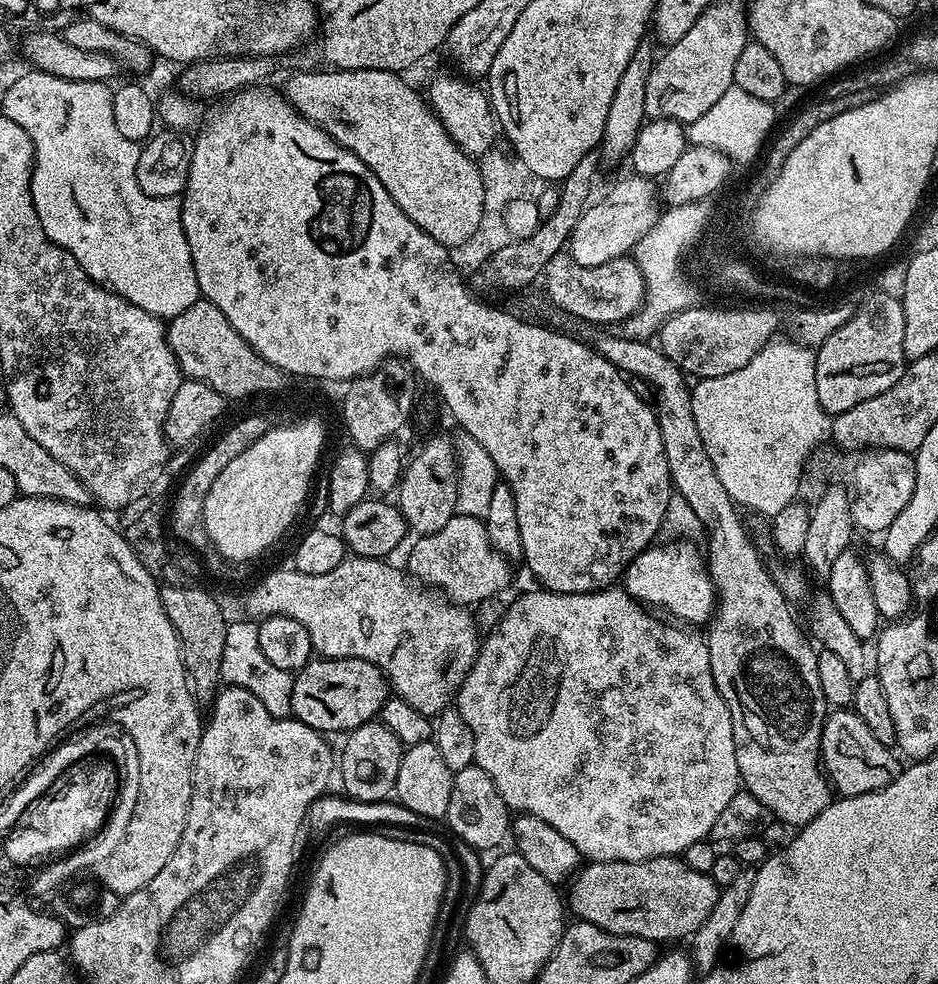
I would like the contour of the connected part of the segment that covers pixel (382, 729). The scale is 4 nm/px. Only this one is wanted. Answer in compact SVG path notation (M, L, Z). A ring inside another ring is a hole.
M369 722L358 726L343 737L344 749L338 752L338 776L344 779L343 791L353 800L384 802L393 795L398 766L404 757L405 745L387 726L379 722Z

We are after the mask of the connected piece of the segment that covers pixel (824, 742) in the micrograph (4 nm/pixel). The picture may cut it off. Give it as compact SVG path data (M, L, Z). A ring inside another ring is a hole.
M837 708L825 715L820 739L820 762L824 775L840 796L870 794L890 786L890 782L894 782L902 771L902 764L896 761L895 755L897 753L889 745L878 742L878 738L870 734L866 722L862 722L856 712Z

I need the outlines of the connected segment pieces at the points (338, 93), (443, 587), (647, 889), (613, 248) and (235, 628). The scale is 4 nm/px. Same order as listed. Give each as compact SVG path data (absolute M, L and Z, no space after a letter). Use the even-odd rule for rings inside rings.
M341 68L323 71L324 72L300 72L297 76L290 77L288 85L282 88L284 99L287 100L296 111L303 112L304 117L318 125L323 132L330 134L333 140L339 142L343 148L349 148L349 150L375 174L378 178L378 182L382 182L382 186L386 186L390 198L394 198L394 202L400 207L402 214L406 214L406 218L410 218L422 231L426 234L430 234L430 238L434 238L447 249L454 248L458 246L459 243L466 242L470 236L474 234L474 230L478 229L484 212L480 165L473 157L468 156L454 143L450 138L450 134L442 126L442 122L426 103L425 97L421 95L421 93L419 96L419 94L403 80L405 78L403 75L394 72L387 72L386 70L342 70Z
M454 515L442 530L415 542L408 552L407 571L421 584L443 592L451 603L480 604L498 595L512 576L513 565L491 544L485 521L479 516Z
M659 856L638 862L588 862L571 877L568 886L566 908L571 915L573 912L576 920L590 922L610 934L657 942L680 940L683 936L684 939L691 938L698 926L706 922L721 894L709 873L690 870L683 859L675 856Z
M628 174L604 197L587 206L566 245L571 259L587 268L597 268L631 253L628 251L643 241L660 213L659 207L654 207L655 202L658 202L658 190L653 184L649 177Z
M252 618L232 620L226 630L226 646L222 649L222 670L220 679L233 688L245 688L254 694L270 710L270 714L292 716L292 677L293 673L282 670L262 654L262 645L258 642L259 623Z

